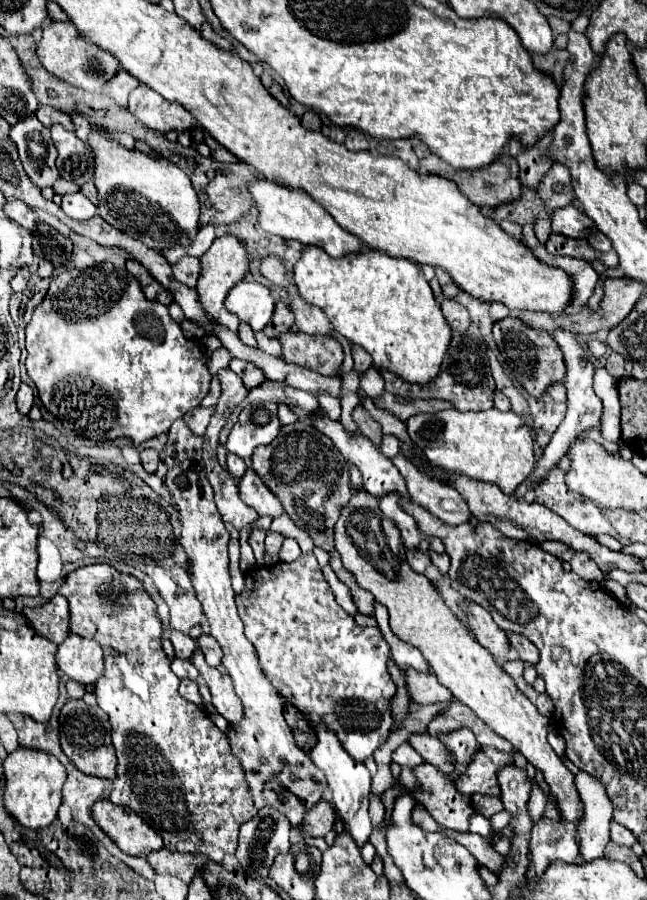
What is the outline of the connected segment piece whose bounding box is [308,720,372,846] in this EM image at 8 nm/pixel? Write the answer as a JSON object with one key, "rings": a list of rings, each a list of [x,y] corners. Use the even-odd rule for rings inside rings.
{"rings":[[[308,720],[310,728],[314,730],[318,742],[316,746],[310,750],[310,756],[312,756],[312,762],[326,774],[326,780],[328,780],[328,786],[332,790],[332,804],[336,806],[338,814],[342,816],[342,820],[348,824],[348,832],[352,834],[352,838],[356,840],[358,846],[362,846],[370,832],[372,832],[372,826],[370,826],[370,816],[368,816],[368,798],[370,798],[370,772],[366,770],[364,764],[356,762],[344,748],[342,744],[338,742],[338,736],[334,734],[334,730],[330,730],[324,722],[316,722],[316,720]]]}

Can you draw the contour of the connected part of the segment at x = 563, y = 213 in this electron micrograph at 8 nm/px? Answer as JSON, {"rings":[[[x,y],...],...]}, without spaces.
{"rings":[[[566,206],[562,210],[552,212],[552,232],[564,234],[568,238],[588,238],[592,232],[598,232],[594,220],[590,216],[586,216],[578,206]]]}

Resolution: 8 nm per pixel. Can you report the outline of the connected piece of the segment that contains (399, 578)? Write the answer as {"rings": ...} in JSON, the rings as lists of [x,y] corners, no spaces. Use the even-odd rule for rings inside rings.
{"rings":[[[364,490],[356,492],[334,526],[334,540],[336,550],[342,556],[342,564],[354,574],[358,586],[372,592],[374,600],[388,608],[392,632],[400,640],[416,646],[432,666],[438,682],[446,686],[458,702],[472,708],[482,722],[518,748],[518,752],[522,752],[526,760],[544,774],[550,794],[558,804],[562,822],[578,824],[584,814],[584,806],[574,784],[574,774],[564,766],[546,740],[550,720],[542,716],[536,706],[514,686],[514,680],[498,666],[496,658],[476,642],[470,630],[440,598],[430,580],[408,566],[406,548],[398,538],[396,526],[388,518],[382,518],[378,498],[366,494]]]}

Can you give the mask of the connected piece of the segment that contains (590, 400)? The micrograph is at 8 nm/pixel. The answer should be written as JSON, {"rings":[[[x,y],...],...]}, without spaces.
{"rings":[[[556,328],[552,332],[554,340],[558,342],[558,346],[562,348],[564,352],[564,358],[566,358],[566,382],[564,386],[568,388],[568,412],[566,412],[566,418],[562,420],[562,424],[558,426],[558,430],[554,432],[550,444],[544,448],[542,456],[538,458],[538,468],[534,468],[534,472],[516,488],[516,498],[518,500],[524,500],[524,498],[532,498],[532,494],[536,492],[536,488],[546,480],[546,474],[550,474],[552,468],[558,466],[558,462],[566,456],[568,448],[572,446],[572,442],[576,442],[586,430],[590,428],[598,428],[600,426],[600,420],[602,420],[602,400],[594,394],[594,386],[592,386],[592,378],[594,378],[594,364],[590,362],[588,354],[586,354],[586,346],[584,342],[580,340],[578,334],[570,332],[570,330],[564,330],[564,328]]]}

